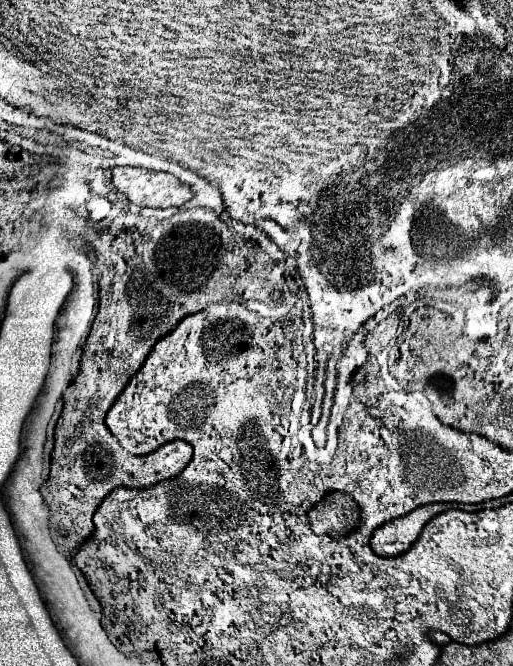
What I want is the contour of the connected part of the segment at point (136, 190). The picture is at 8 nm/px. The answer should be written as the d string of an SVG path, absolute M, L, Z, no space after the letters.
M114 167L112 183L138 207L180 207L192 199L190 187L170 173L156 173L138 167Z

